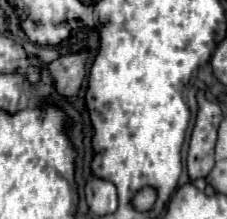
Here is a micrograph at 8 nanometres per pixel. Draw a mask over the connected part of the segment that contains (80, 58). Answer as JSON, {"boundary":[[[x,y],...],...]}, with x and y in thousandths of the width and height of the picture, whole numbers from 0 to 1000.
{"boundary":[[[352,228],[335,247],[300,247],[203,292],[203,311],[247,365],[247,411],[282,429],[300,457],[335,457],[335,429],[379,338],[379,283],[388,283],[388,237]]]}

